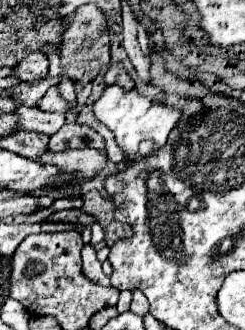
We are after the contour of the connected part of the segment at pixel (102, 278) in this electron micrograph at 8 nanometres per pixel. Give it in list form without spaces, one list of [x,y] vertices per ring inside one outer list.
[[[85,245],[81,249],[81,259],[83,259],[83,273],[85,273],[85,277],[89,277],[97,285],[109,285],[109,277],[103,273],[101,261],[97,259],[97,253],[95,253],[93,245]]]

